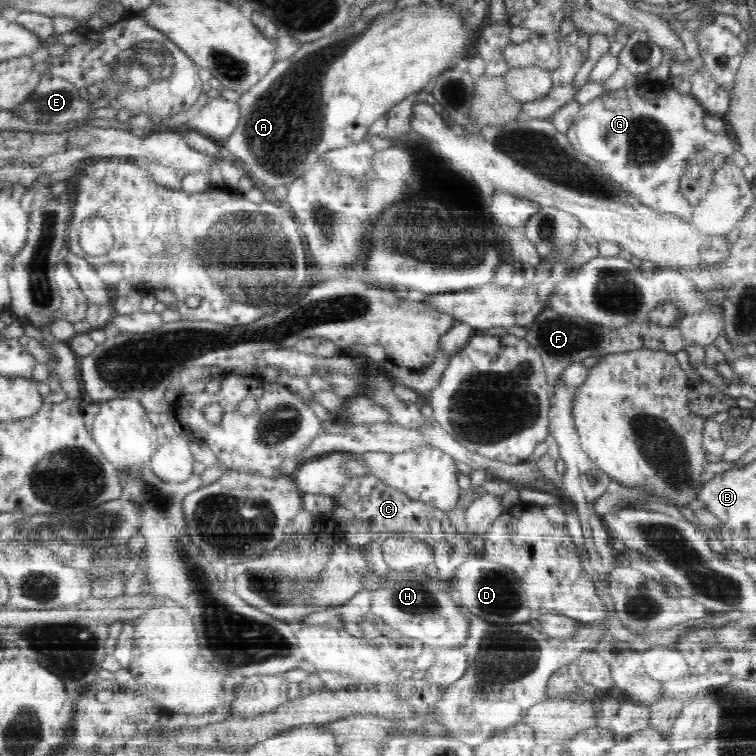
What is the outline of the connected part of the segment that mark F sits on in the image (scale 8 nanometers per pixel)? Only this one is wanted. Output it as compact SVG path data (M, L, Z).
M679 308L680 318L669 325L660 326L646 320L626 326L610 327L582 317L574 318L574 315L558 314L554 310L542 310L542 314L528 327L530 332L525 339L540 353L544 367L546 367L551 394L555 380L568 366L578 364L578 362L582 363L592 356L624 353L645 347L648 350L669 352L683 358L686 342L680 331L679 320L685 315L684 310Z

